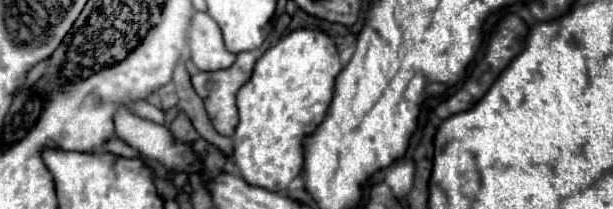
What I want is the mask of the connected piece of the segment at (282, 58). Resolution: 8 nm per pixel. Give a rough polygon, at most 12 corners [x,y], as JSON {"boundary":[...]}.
{"boundary":[[320,30],[270,46],[238,92],[231,160],[284,192],[342,64]]}

